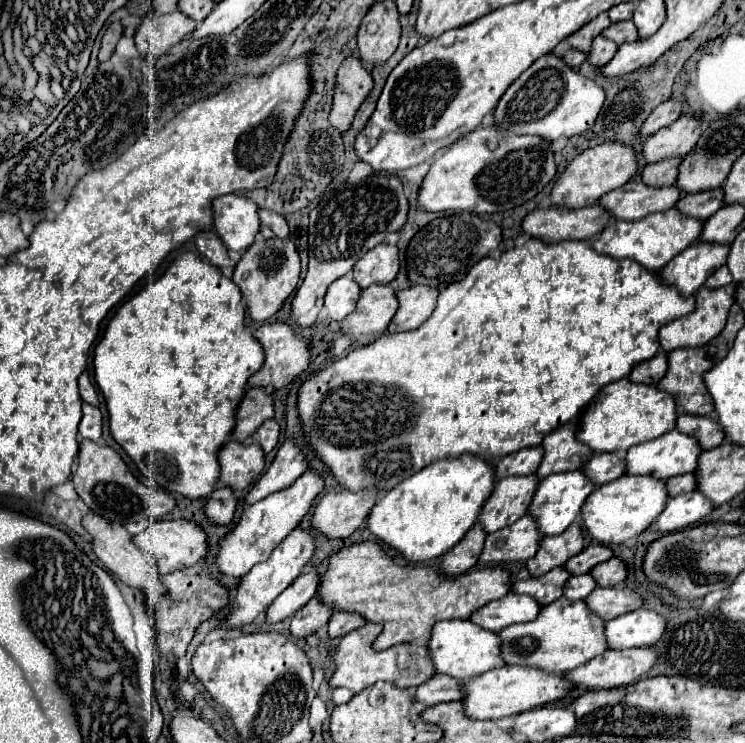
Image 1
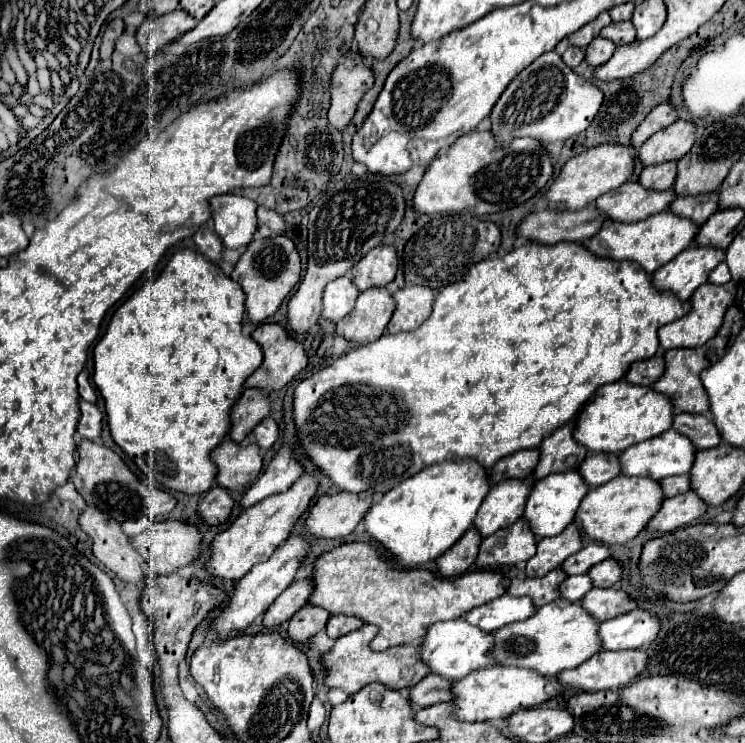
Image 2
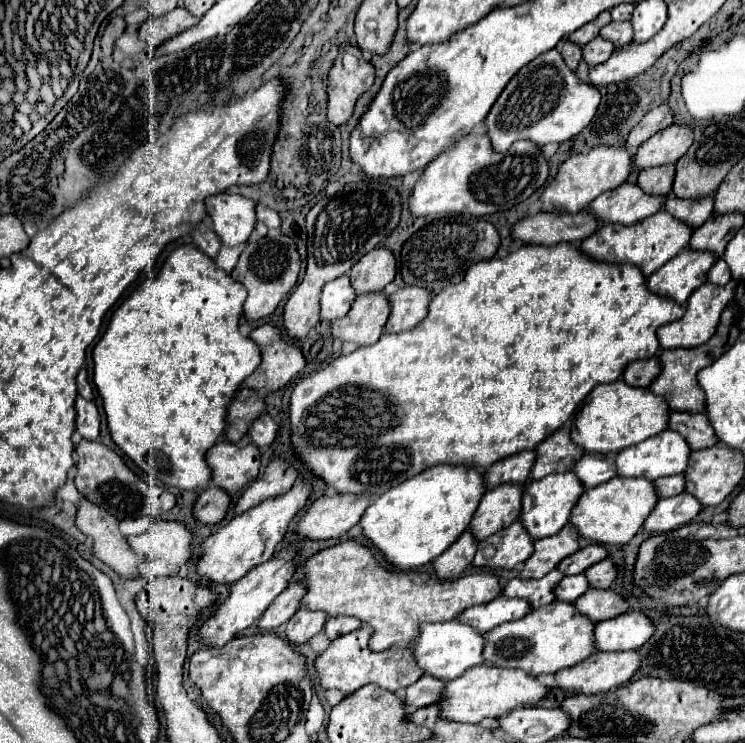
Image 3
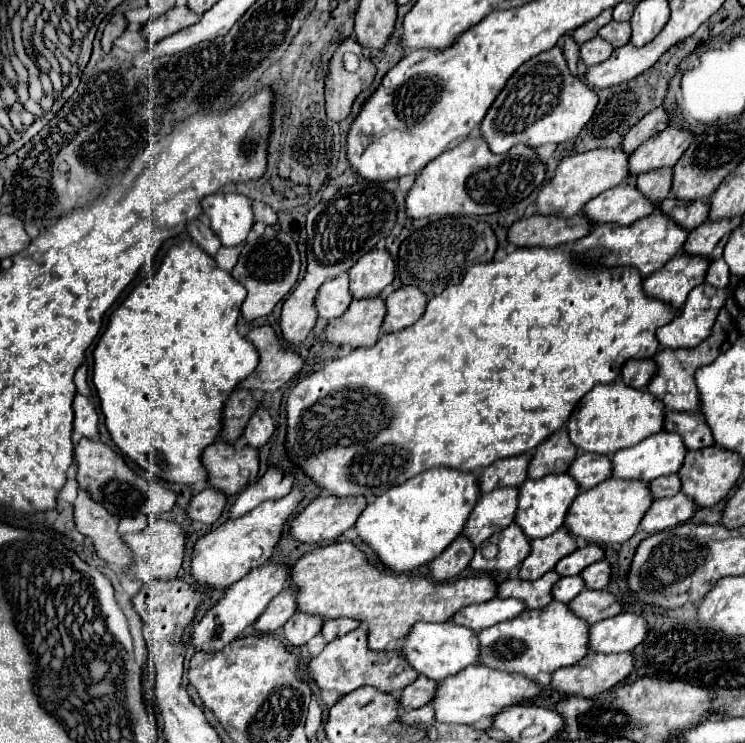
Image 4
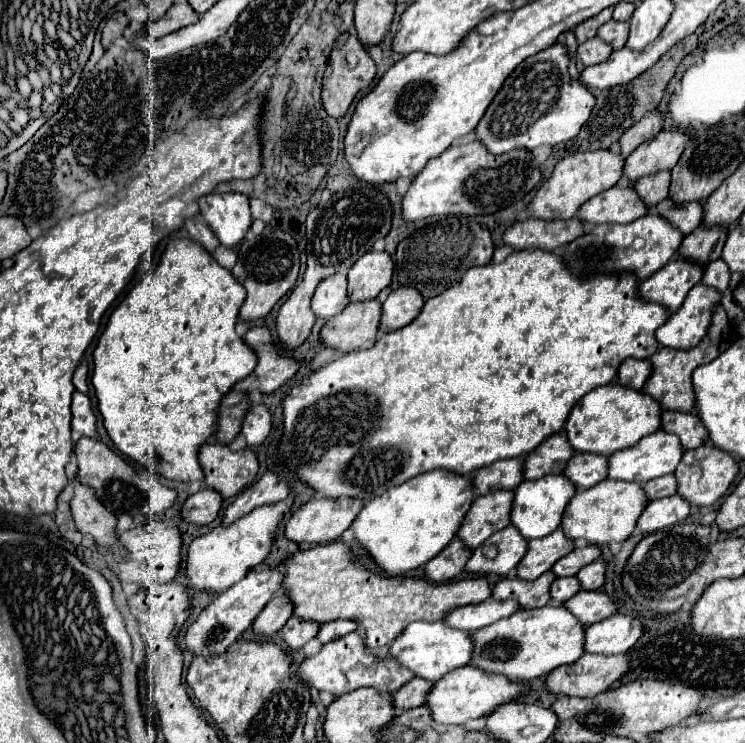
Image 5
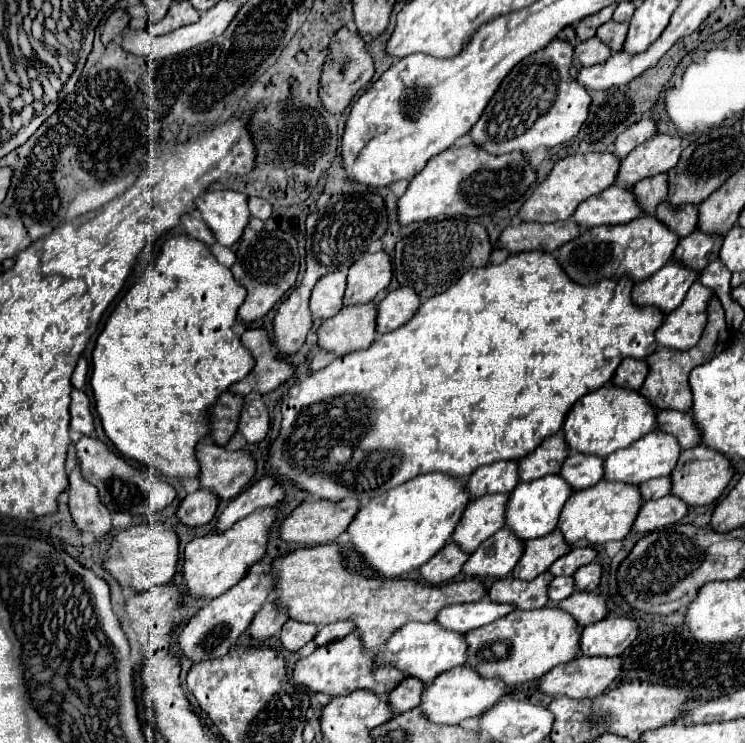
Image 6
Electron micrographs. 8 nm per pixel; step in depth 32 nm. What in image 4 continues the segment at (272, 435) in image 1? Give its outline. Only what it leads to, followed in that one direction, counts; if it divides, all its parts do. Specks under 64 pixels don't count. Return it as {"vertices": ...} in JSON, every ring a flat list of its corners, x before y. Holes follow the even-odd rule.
{"vertices":[[258,406,244,428,244,436,248,440,248,446,254,446,254,448,264,446,270,440,272,432,274,432,274,422,272,422,268,410,264,406]]}

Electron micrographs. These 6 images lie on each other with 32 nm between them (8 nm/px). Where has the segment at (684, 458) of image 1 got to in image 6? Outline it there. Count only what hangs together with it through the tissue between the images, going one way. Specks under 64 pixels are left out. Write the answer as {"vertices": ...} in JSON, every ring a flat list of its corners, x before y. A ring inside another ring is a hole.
{"vertices":[[662,430,650,432,650,434,642,436,642,438,638,438,636,442,632,442,628,448,612,452,604,460,604,478,614,480,614,482,640,484,644,480,668,476,672,472,672,468,676,466,678,456,680,456,680,446,678,446,678,440,672,434,666,434]]}

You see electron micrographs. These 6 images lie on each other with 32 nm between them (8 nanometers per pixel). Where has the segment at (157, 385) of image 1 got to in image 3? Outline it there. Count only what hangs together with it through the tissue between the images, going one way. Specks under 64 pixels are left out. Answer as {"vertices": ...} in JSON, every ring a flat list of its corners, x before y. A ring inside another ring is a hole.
{"vertices":[[182,244,178,248,174,248,170,252,170,256,166,258,164,266,160,268,158,276,154,280,144,280,112,314,110,324,106,328,106,332,102,334,100,342,96,344,92,356,94,356,94,384,98,388,98,394,102,398,104,404,104,412,106,412,106,422,108,422,108,430,110,436,114,440,114,444,128,456,132,458,146,474,156,476,160,482,168,484,168,486,178,486,184,490,196,490,196,486,208,486,210,482,210,468,204,460,204,454,210,446,214,446,218,442,218,438,224,432,226,426,226,406,232,400,234,392,238,390,238,386,242,384,242,380,246,376,250,376,258,364,260,364,260,350,256,348,256,344,242,336,238,332,238,320,242,314,242,304,246,300,246,292,244,286,240,286,236,280,232,280,230,274,226,274,224,270,216,268,214,260,210,256,204,256,204,252,200,252,198,248,190,246,190,244]]}

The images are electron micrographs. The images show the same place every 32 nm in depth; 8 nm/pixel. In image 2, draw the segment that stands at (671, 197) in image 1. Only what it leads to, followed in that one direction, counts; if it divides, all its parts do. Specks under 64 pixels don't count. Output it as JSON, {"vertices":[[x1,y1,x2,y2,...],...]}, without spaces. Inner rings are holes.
{"vertices":[[626,182,620,188,602,194,596,200,596,210,606,214,614,222,632,224,666,210,674,198,674,190,648,192,638,182]]}

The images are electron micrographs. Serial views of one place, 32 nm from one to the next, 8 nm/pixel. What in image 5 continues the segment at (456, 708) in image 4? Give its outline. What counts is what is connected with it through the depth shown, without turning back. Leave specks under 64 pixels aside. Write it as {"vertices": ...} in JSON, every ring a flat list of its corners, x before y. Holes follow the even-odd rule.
{"vertices":[[472,666,456,668,448,674,444,674,426,694,424,706,432,712,432,720,438,724,464,724,470,718,482,718,488,712,492,712,498,704,508,702,516,698,518,694,524,694,526,688,518,682,510,682,508,678,500,674,488,674]]}

